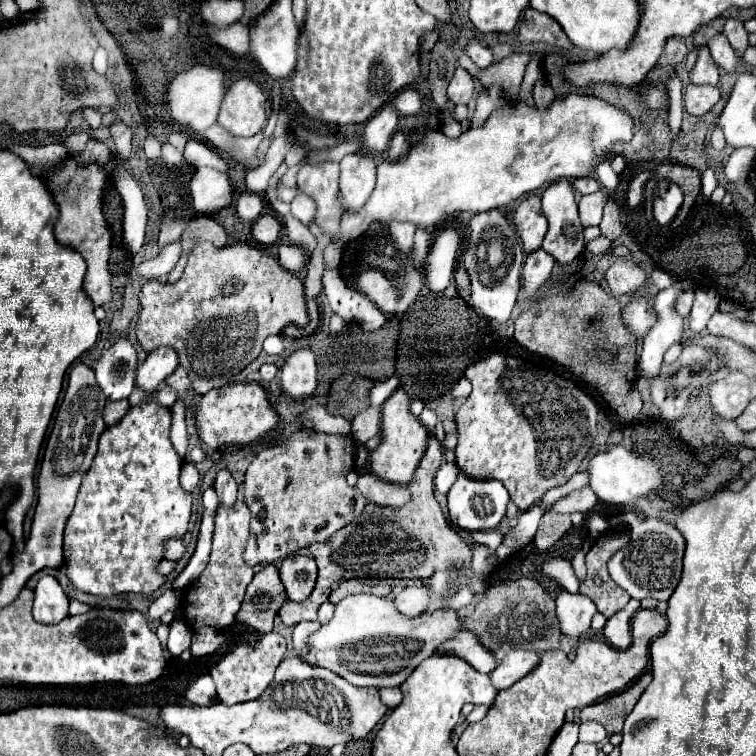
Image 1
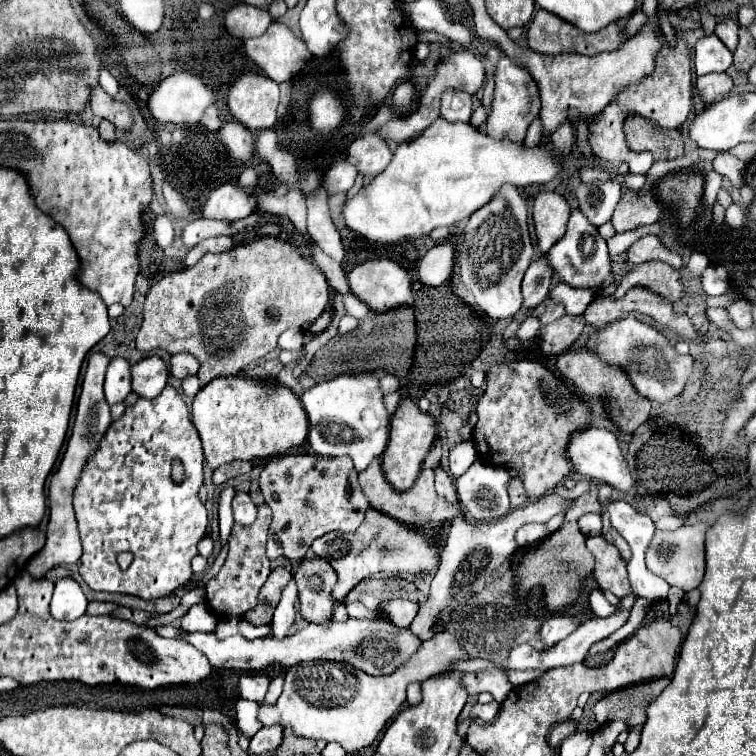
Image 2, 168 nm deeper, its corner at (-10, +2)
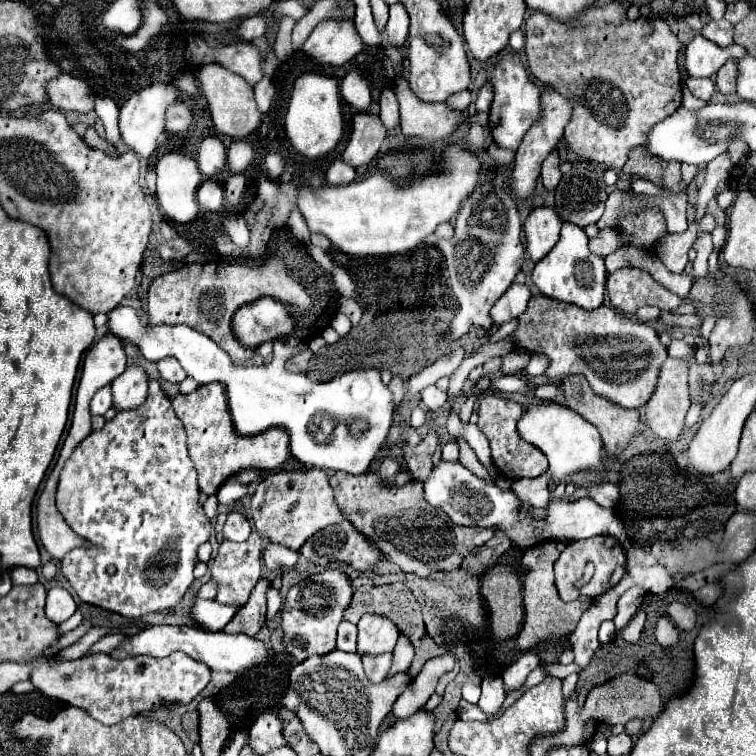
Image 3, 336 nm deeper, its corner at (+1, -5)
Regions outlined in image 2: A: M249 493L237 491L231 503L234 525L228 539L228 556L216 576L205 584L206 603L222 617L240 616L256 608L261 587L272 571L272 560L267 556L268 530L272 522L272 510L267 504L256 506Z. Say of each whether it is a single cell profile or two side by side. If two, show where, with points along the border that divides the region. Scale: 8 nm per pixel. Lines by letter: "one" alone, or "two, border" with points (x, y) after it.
A: two, border (258, 506), (256, 518), (253, 522), (248, 525), (234, 523)

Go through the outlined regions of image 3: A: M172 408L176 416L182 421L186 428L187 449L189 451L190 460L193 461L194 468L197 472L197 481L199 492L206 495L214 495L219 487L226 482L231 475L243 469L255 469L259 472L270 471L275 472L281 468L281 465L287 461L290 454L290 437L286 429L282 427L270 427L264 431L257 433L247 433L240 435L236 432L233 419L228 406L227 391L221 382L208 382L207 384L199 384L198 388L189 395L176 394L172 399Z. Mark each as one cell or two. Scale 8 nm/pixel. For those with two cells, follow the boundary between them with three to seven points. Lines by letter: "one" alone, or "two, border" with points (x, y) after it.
A: one

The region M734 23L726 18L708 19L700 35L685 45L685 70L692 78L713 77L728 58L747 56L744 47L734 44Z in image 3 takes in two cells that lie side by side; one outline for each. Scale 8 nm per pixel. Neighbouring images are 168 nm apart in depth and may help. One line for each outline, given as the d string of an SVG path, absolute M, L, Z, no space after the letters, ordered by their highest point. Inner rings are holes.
M726 18L720 20L708 19L703 25L702 36L712 41L712 43L727 49L734 44L733 33L734 23L728 21Z
M702 34L690 37L685 45L685 70L692 78L713 77L728 58L747 56L744 47L733 44L727 49L712 43Z

